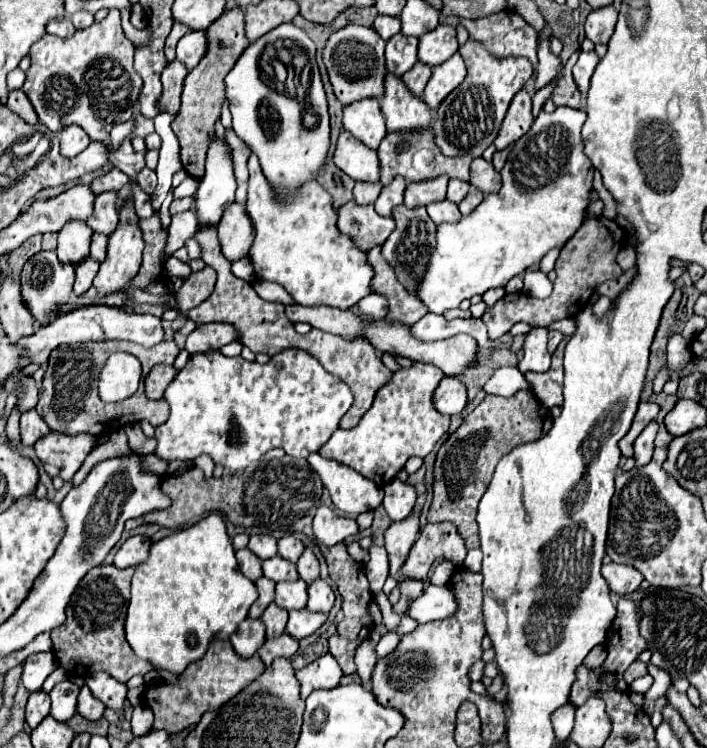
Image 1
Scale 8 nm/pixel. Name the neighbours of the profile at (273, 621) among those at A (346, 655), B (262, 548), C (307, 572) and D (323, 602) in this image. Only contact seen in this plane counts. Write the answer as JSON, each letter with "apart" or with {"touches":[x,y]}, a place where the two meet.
{"A":"apart","B":"apart","C":"apart","D":"apart"}

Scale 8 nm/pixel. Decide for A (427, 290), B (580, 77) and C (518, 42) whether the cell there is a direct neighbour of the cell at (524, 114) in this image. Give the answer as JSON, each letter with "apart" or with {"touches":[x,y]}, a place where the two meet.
{"A":{"touches":[526,131]},"B":"apart","C":"apart"}

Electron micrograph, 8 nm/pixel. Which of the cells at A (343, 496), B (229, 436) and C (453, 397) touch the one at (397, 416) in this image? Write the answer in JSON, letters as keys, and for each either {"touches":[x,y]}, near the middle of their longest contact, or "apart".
{"A":{"touches":[351,469]},"B":{"touches":[327,440]},"C":{"touches":[432,400]}}

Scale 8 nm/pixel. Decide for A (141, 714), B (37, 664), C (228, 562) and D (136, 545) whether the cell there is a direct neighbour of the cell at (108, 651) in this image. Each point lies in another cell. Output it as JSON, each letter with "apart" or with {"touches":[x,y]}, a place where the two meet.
{"A":"apart","B":{"touches":[54,656]},"C":{"touches":[124,621]},"D":{"touches":[122,568]}}

